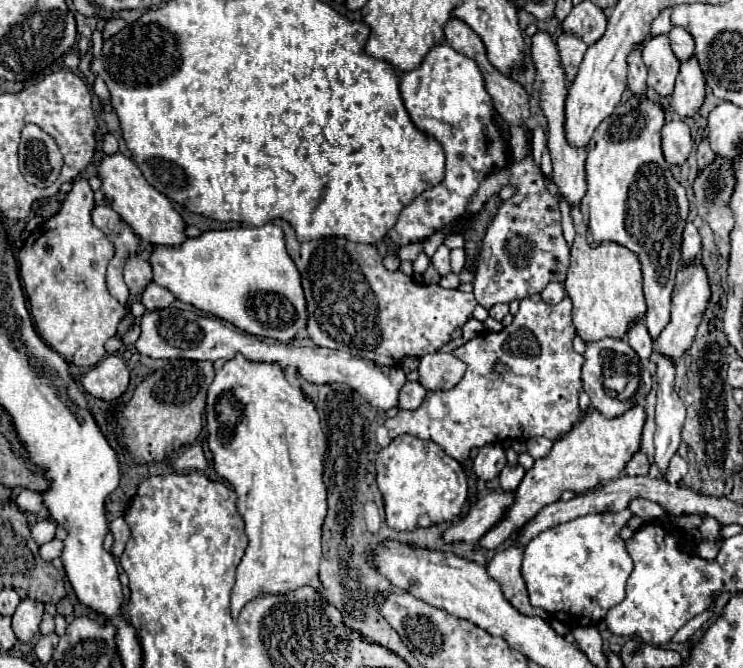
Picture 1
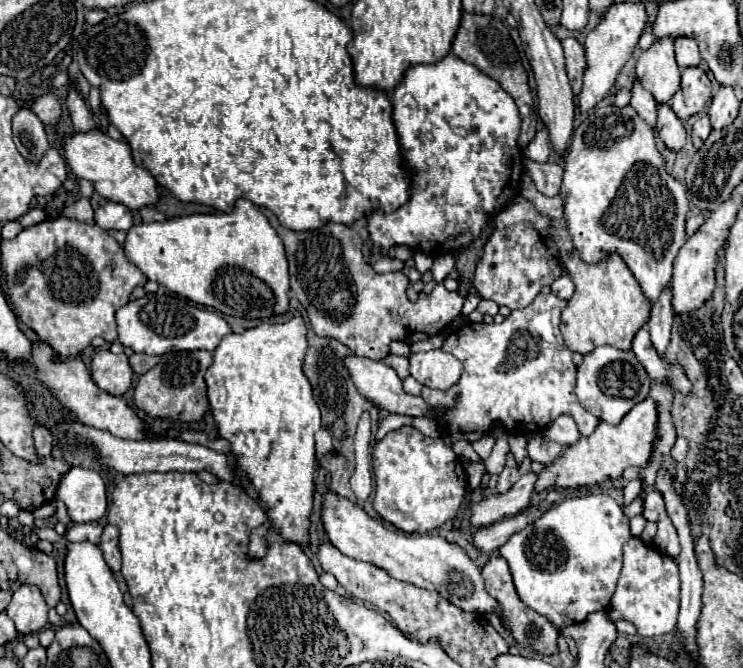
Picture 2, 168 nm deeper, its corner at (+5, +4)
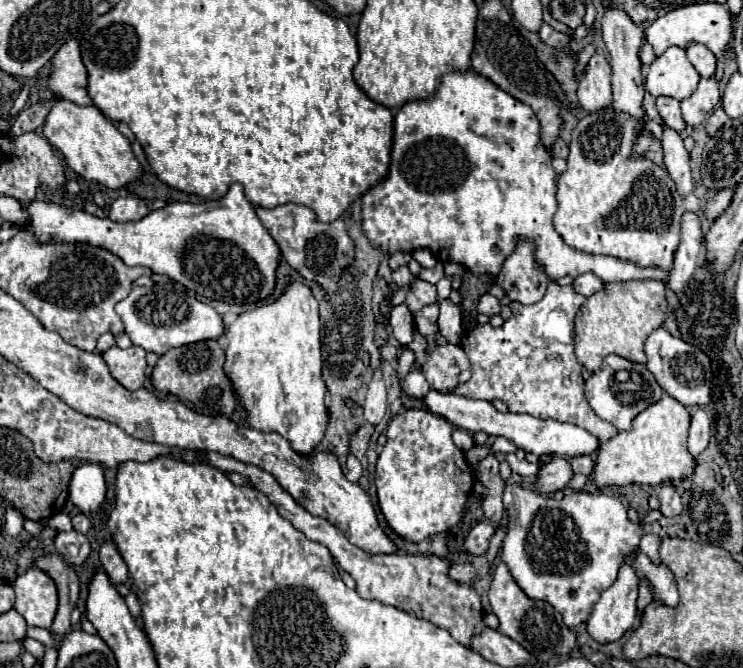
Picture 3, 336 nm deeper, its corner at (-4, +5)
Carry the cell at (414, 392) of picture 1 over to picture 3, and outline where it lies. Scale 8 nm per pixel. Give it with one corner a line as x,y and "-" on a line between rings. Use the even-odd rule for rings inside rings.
412,370
404,380
402,380
402,392
408,396
408,398
414,398
414,400
422,400
424,394
428,394
430,386
424,378
424,374
420,370

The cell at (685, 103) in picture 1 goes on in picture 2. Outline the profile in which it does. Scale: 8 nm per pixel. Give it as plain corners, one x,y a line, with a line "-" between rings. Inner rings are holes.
685,67
681,69
681,87
667,101
667,105
675,111
679,119
687,119
703,111
709,97
711,97
711,81
707,73
701,67

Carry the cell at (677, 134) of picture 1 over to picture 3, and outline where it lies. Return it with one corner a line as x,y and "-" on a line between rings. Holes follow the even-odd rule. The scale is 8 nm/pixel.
658,96
656,108
658,108
658,114
662,116
662,120
668,128
672,128
676,132
682,132
686,128
686,122
682,120
682,114
680,114
680,102
678,100
668,98
668,96

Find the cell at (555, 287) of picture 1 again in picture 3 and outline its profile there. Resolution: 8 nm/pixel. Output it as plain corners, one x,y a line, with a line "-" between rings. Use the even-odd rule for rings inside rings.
592,272
582,274
582,276
578,276
574,280
574,290
580,292
580,294
584,294
584,296
592,296
594,292
602,290
604,286
606,286
606,282
602,278
598,278
596,274
592,274

